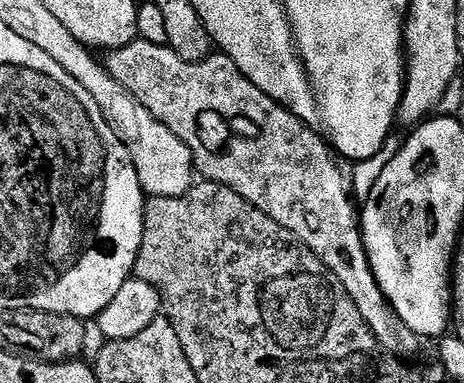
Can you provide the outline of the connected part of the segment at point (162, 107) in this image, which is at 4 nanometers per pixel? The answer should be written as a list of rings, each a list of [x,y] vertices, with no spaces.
[[[137,40],[117,50],[107,51],[102,65],[114,80],[126,88],[178,140],[182,140],[192,153],[192,165],[201,179],[217,182],[242,196],[254,208],[266,212],[270,220],[282,224],[300,242],[305,242],[322,260],[324,269],[328,270],[350,292],[350,300],[354,300],[354,308],[362,312],[362,320],[370,328],[370,332],[382,344],[388,354],[401,360],[412,360],[420,350],[422,339],[408,327],[406,320],[394,312],[390,300],[382,292],[374,272],[370,268],[368,253],[364,247],[364,232],[360,229],[358,203],[352,193],[352,179],[347,169],[343,170],[341,159],[335,150],[307,128],[298,128],[295,116],[284,106],[278,105],[262,88],[254,85],[248,77],[230,60],[219,52],[213,52],[201,62],[182,60],[167,45],[159,46]]]

